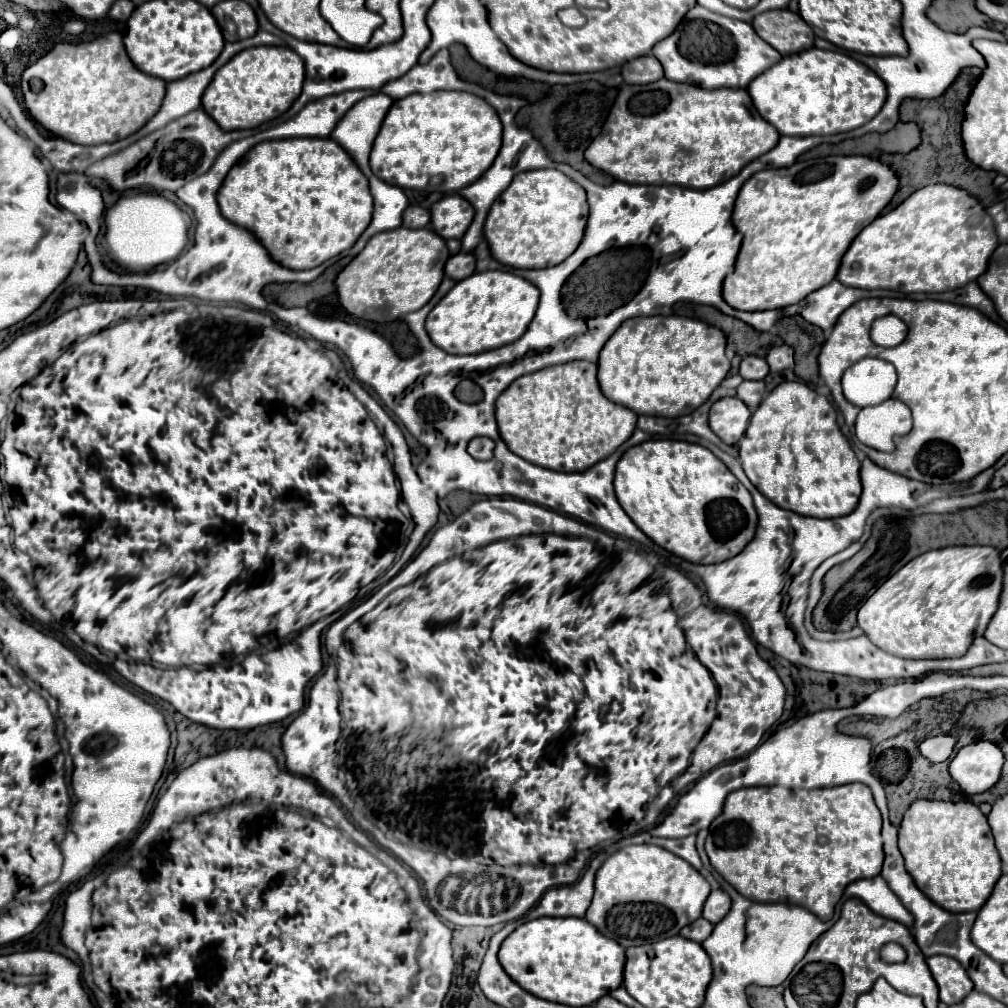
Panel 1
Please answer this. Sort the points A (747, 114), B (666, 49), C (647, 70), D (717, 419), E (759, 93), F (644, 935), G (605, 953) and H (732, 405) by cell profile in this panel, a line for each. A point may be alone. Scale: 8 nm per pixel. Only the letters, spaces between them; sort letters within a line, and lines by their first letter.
A
B
C
D H
E
F
G

